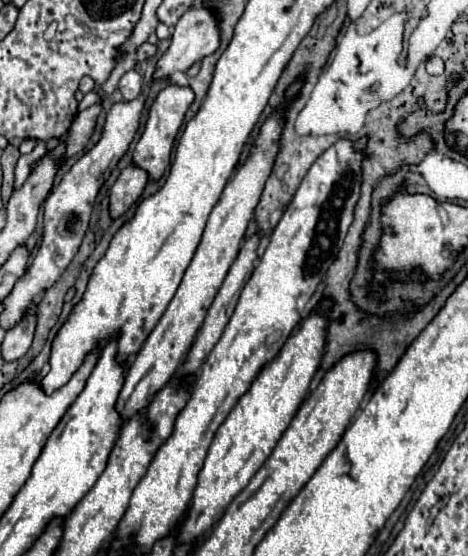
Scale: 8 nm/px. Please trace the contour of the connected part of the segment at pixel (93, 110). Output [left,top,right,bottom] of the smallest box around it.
[57,104,101,166]

